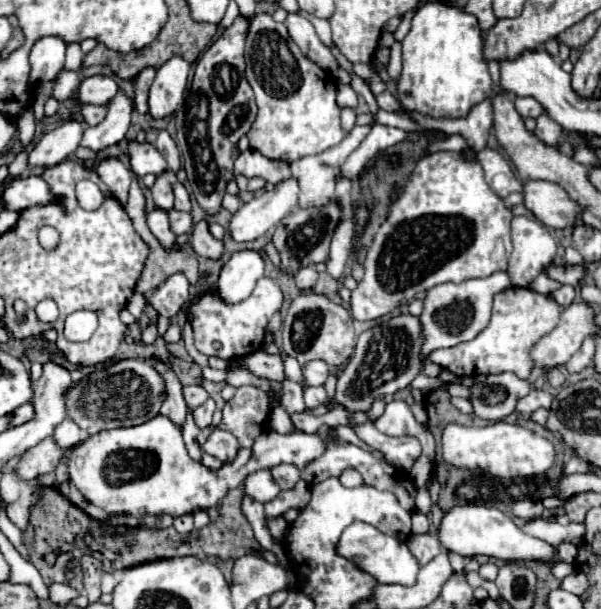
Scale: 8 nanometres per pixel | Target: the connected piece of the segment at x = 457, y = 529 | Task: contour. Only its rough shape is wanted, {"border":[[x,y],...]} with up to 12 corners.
{"border":[[499,509],[445,511],[437,539],[461,557],[551,561],[549,543]]}

